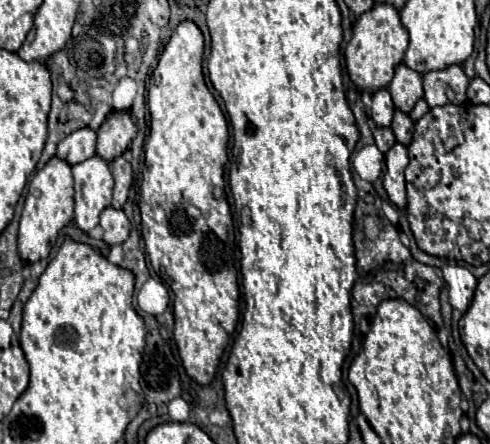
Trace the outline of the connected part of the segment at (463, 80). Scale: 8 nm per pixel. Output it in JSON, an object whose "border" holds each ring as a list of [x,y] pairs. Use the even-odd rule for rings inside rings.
{"border":[[[449,66],[439,72],[427,72],[423,76],[423,90],[425,102],[431,108],[443,104],[463,104],[465,90],[469,86],[469,78],[465,76],[461,66]]]}

